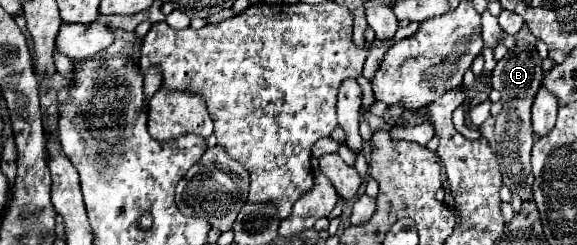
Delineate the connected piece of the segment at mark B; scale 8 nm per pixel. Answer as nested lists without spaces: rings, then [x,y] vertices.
[[[516,40],[514,46],[508,48],[506,56],[498,60],[494,72],[492,72],[492,88],[498,88],[502,94],[502,112],[496,116],[494,124],[494,138],[496,138],[496,158],[500,164],[502,180],[504,184],[512,190],[518,192],[522,200],[528,200],[534,190],[534,174],[530,168],[530,150],[534,146],[534,132],[532,132],[532,122],[530,122],[530,106],[540,90],[542,82],[542,58],[536,52],[534,44],[526,40]]]

